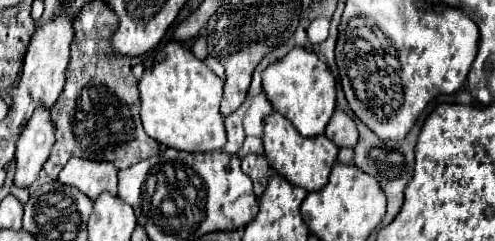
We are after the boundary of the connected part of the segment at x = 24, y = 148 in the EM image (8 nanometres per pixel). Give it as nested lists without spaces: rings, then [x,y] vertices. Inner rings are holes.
[[[44,107],[34,111],[30,123],[22,131],[16,145],[16,187],[30,187],[42,165],[46,163],[54,145],[54,125],[50,123],[50,113]]]

